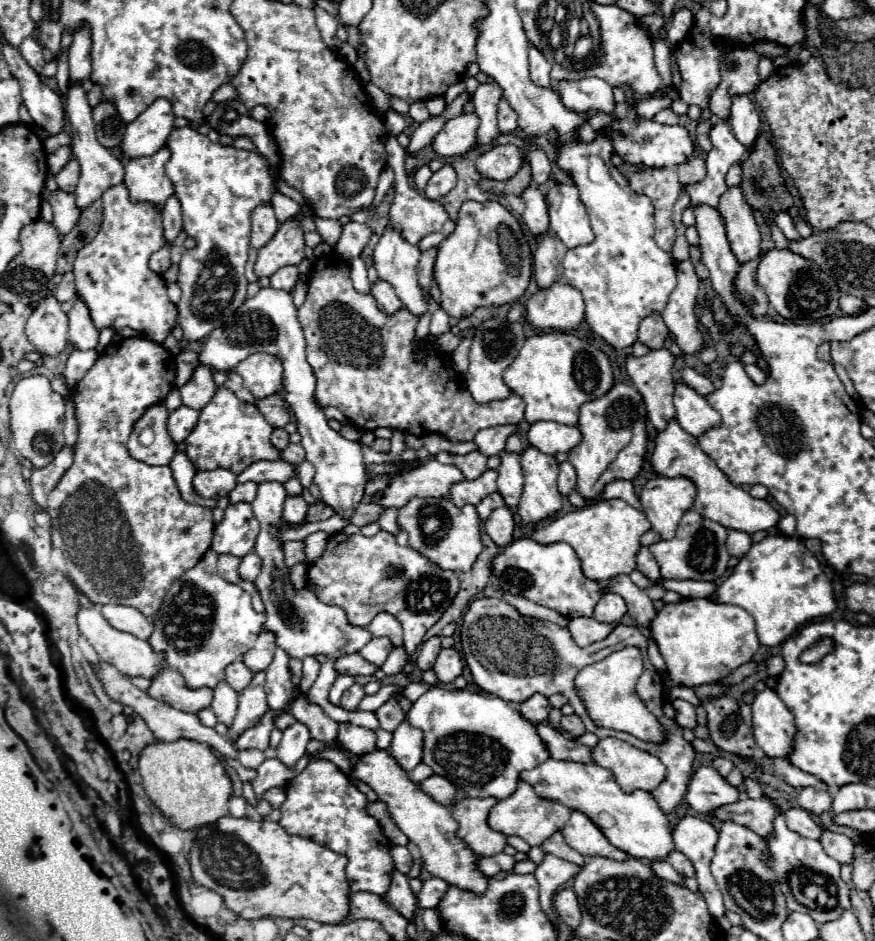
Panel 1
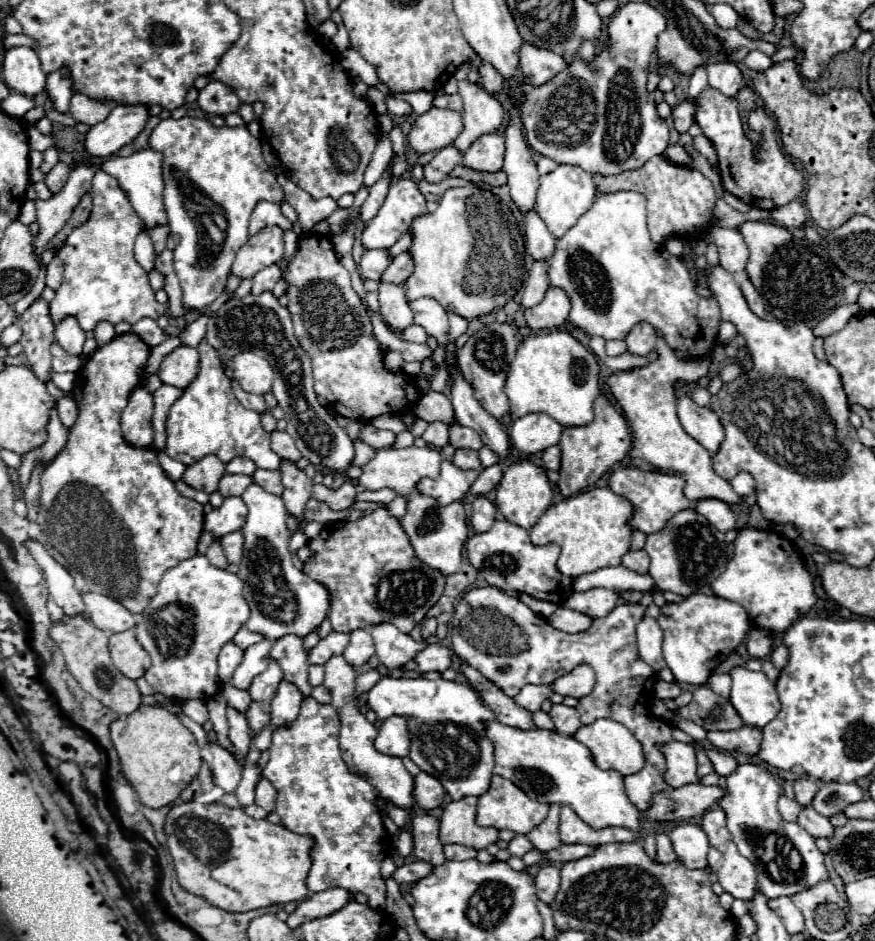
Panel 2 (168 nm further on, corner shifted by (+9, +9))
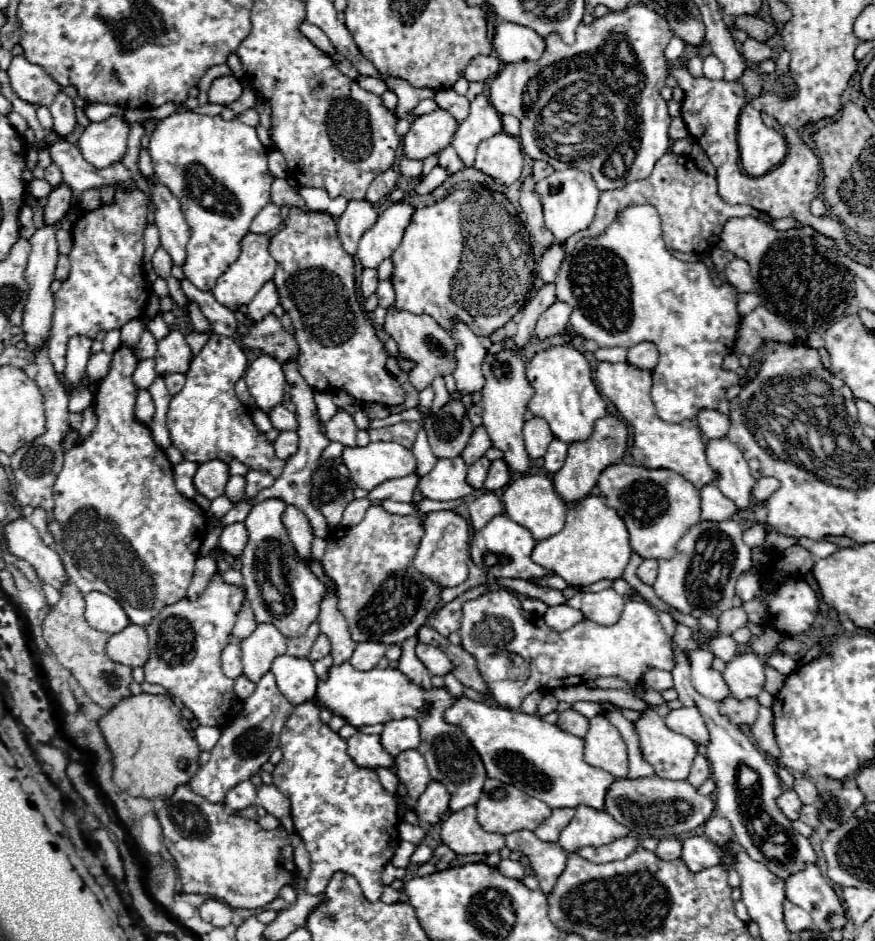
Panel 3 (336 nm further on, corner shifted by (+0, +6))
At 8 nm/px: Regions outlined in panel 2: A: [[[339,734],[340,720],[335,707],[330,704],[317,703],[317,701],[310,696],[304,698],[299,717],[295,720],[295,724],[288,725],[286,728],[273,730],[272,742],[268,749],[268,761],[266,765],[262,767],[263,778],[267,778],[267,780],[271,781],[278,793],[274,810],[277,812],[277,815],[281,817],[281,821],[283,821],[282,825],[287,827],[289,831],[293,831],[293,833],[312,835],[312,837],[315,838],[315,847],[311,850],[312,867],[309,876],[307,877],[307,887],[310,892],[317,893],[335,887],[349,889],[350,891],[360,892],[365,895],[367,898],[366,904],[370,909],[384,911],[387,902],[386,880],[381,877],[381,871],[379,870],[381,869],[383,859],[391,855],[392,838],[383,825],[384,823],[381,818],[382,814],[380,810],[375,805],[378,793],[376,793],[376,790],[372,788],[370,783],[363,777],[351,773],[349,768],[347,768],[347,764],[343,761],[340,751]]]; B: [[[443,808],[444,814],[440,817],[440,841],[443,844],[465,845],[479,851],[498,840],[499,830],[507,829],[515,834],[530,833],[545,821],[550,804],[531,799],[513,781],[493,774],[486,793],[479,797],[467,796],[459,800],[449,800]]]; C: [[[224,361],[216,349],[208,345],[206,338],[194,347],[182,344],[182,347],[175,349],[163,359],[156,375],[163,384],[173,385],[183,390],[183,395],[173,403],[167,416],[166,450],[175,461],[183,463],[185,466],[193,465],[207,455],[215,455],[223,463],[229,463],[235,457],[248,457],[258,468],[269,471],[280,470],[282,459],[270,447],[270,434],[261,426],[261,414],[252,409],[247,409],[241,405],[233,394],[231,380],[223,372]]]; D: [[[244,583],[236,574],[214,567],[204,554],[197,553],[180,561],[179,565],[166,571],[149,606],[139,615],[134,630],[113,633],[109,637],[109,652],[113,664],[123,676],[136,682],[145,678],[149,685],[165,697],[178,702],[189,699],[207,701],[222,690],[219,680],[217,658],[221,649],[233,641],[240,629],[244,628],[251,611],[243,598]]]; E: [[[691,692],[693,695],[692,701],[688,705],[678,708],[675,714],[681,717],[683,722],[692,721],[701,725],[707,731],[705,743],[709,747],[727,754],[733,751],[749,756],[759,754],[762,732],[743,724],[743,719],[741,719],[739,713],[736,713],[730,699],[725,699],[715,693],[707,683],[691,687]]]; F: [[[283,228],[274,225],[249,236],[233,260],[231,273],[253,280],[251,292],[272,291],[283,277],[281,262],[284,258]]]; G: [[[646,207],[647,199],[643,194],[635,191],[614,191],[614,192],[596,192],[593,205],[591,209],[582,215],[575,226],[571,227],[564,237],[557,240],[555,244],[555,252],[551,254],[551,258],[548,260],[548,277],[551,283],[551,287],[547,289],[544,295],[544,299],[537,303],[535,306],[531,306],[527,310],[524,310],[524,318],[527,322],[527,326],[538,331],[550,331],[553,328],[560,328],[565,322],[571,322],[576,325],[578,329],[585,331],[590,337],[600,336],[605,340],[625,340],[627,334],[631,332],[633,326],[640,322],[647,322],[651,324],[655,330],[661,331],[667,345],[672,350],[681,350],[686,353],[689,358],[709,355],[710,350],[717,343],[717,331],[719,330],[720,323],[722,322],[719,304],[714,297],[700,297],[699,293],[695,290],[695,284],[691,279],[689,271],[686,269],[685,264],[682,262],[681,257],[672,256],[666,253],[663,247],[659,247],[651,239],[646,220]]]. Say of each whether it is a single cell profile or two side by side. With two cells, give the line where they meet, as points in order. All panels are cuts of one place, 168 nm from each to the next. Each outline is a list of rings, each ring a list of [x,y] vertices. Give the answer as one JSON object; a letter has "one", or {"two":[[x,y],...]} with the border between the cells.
{"A":"one","B":{"two":[[478,797],[475,820],[482,826],[494,826],[498,830]]},"C":{"two":[[196,346],[195,348],[199,355],[198,371],[183,390]]},"D":{"two":[[134,630],[133,634],[136,640],[150,657],[151,664],[144,673],[144,677]]},"E":{"two":[[744,726],[733,730],[709,730],[707,732]]},"F":{"two":[[280,264],[277,262],[269,264],[261,268],[251,278]]},"G":{"two":[[551,286],[562,288],[570,299],[571,307],[567,318],[568,321]]}}

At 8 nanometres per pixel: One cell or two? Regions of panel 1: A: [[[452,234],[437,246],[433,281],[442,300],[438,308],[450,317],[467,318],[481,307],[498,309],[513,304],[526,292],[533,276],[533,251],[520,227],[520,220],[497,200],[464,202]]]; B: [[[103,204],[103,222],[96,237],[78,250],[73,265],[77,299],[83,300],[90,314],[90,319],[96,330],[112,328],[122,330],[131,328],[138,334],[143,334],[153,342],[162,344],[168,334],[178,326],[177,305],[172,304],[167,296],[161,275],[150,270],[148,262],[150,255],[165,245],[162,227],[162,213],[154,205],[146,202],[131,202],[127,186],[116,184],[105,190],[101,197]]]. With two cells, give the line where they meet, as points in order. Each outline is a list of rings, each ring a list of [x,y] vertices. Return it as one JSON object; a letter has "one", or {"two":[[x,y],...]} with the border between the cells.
{"A":"one","B":"one"}

